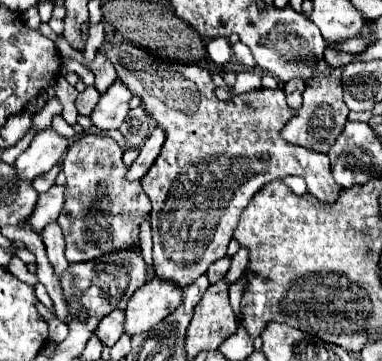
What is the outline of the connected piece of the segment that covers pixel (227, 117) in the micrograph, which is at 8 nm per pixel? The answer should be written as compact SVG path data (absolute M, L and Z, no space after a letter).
M103 42L103 50L107 58L115 64L115 70L123 84L135 96L141 98L149 116L167 134L161 154L157 156L149 172L141 178L141 186L153 204L151 234L155 276L163 282L173 282L175 286L185 288L195 278L203 276L215 260L223 258L231 242L231 234L237 228L241 212L251 202L255 192L259 192L261 186L273 180L279 180L283 176L301 176L307 182L309 194L313 194L315 198L333 202L339 196L341 188L335 184L331 176L327 154L305 150L303 146L291 146L281 138L283 126L295 116L295 110L287 106L285 92L281 88L259 88L245 94L237 94L229 102L221 102L213 94L215 86L211 80L211 72L201 66L169 62L125 42L117 46Z

